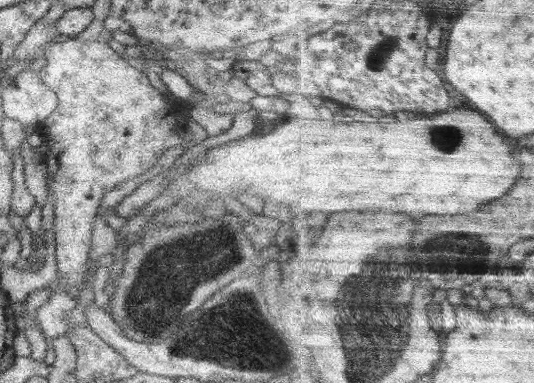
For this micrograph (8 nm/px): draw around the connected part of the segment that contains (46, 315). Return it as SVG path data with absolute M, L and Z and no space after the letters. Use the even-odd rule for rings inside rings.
M52 291L48 301L36 310L37 320L49 340L65 335L67 324L64 314L69 313L78 303L78 300L70 298L66 292Z

